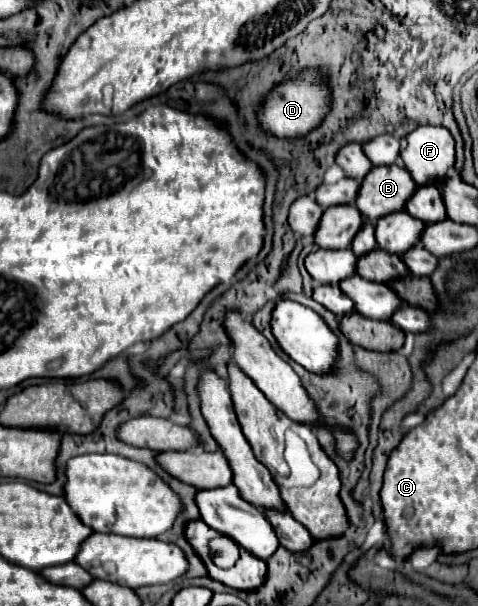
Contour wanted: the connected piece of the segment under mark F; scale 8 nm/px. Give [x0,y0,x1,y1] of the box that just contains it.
[400,125,456,189]

